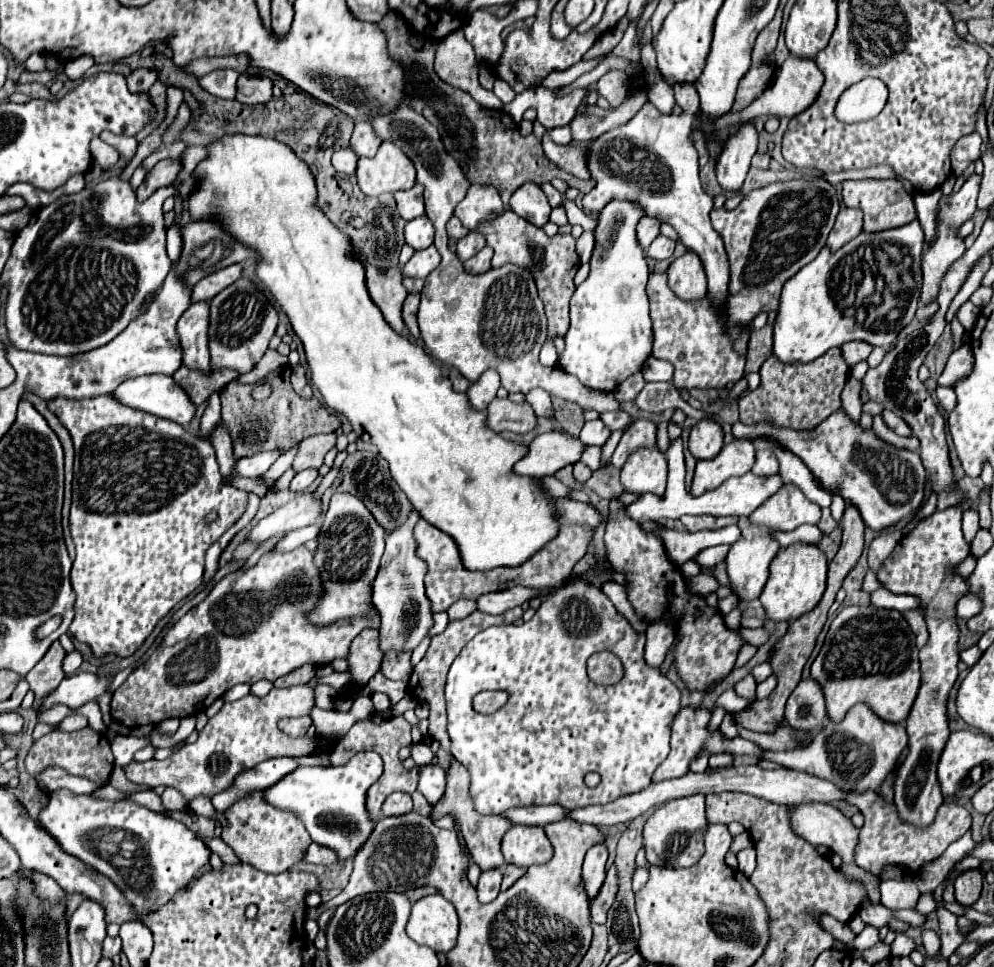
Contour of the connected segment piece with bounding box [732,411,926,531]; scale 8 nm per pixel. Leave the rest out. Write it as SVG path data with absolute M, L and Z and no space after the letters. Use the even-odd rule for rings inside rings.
M836 411L830 415L830 419L826 419L826 423L810 431L782 429L768 423L748 427L738 421L732 427L732 435L738 439L776 439L782 447L790 449L806 463L822 487L834 487L832 491L840 491L848 503L854 503L854 507L860 509L864 523L872 531L882 531L894 527L898 521L910 519L922 503L926 469L920 455L880 441L872 431L864 431L860 425L854 425L844 411Z

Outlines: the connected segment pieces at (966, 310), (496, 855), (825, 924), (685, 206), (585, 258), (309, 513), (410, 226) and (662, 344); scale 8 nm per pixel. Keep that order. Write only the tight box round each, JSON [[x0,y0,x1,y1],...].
[[956,301,978,331],[430,759,512,871],[820,915,856,943],[582,83,730,313],[576,233,594,263],[244,493,322,547],[404,215,434,249],[646,273,746,389]]

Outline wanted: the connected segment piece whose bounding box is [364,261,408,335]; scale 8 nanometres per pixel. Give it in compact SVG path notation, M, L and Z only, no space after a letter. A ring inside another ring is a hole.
M364 261L364 267L366 267L366 285L372 301L382 311L386 323L396 333L402 335L406 329L402 321L402 303L408 295L402 285L402 271L394 269L394 271L382 273L376 267L370 267L366 261Z

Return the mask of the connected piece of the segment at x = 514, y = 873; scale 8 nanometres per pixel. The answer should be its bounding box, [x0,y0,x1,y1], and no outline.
[502,865,526,891]

